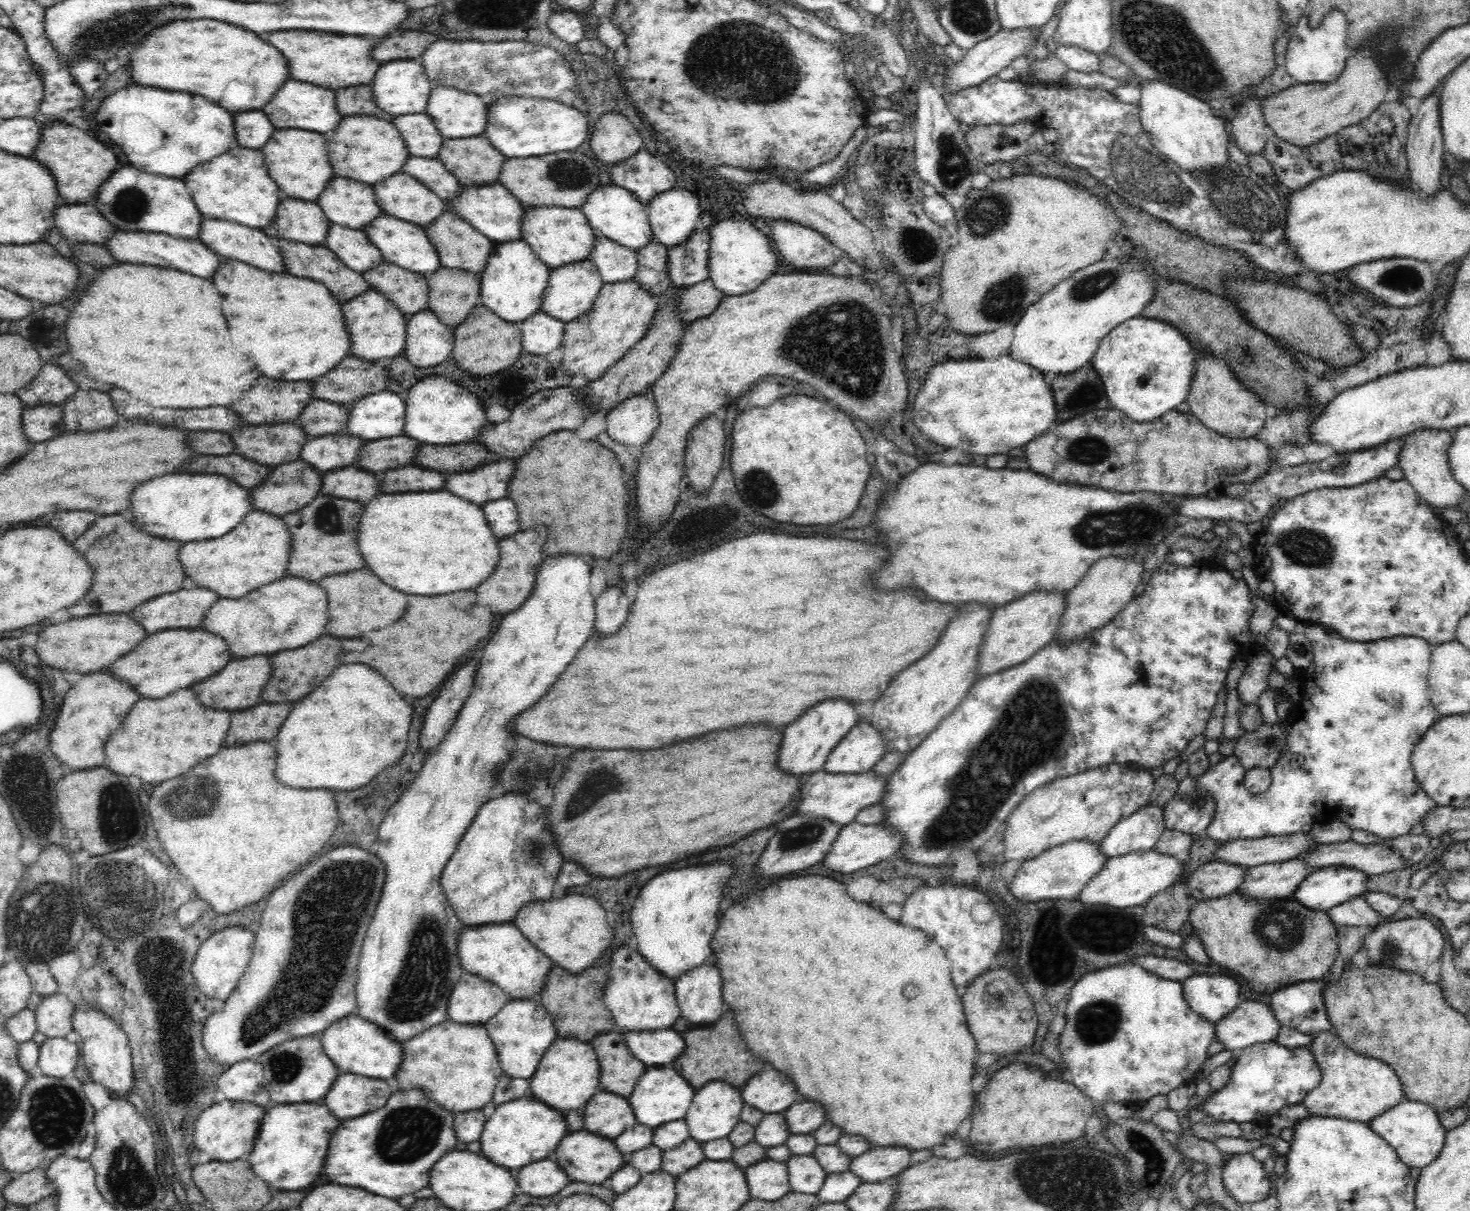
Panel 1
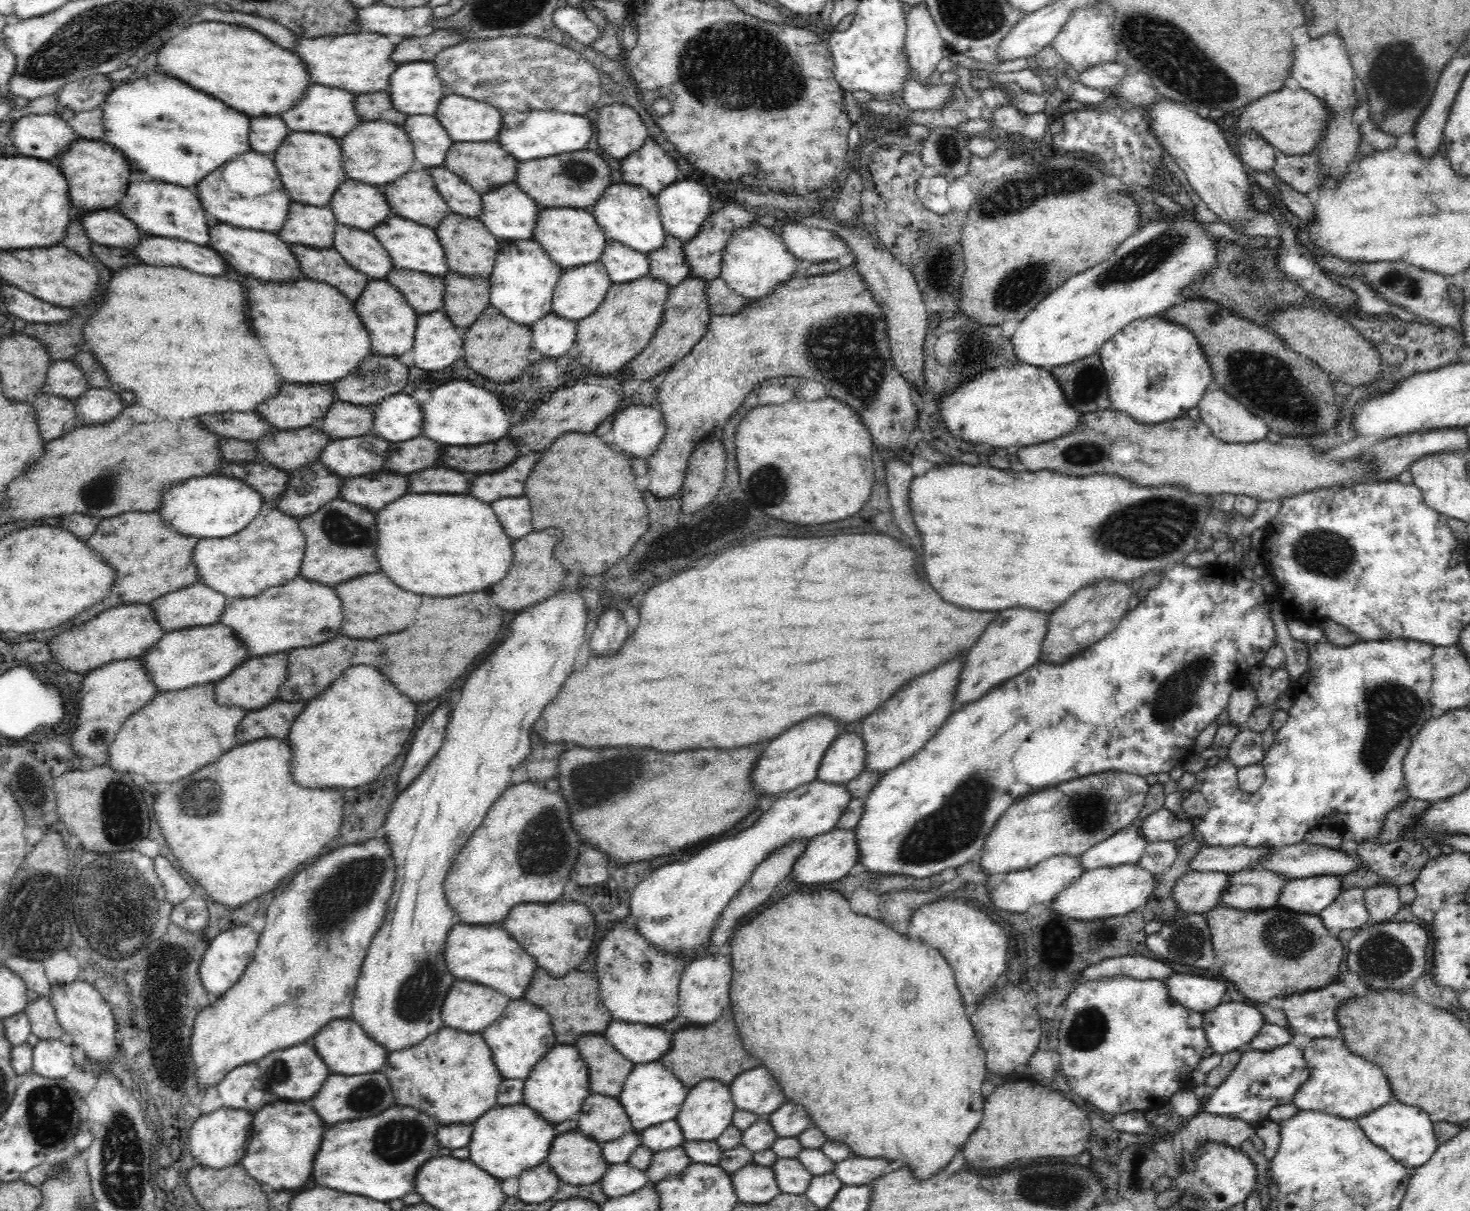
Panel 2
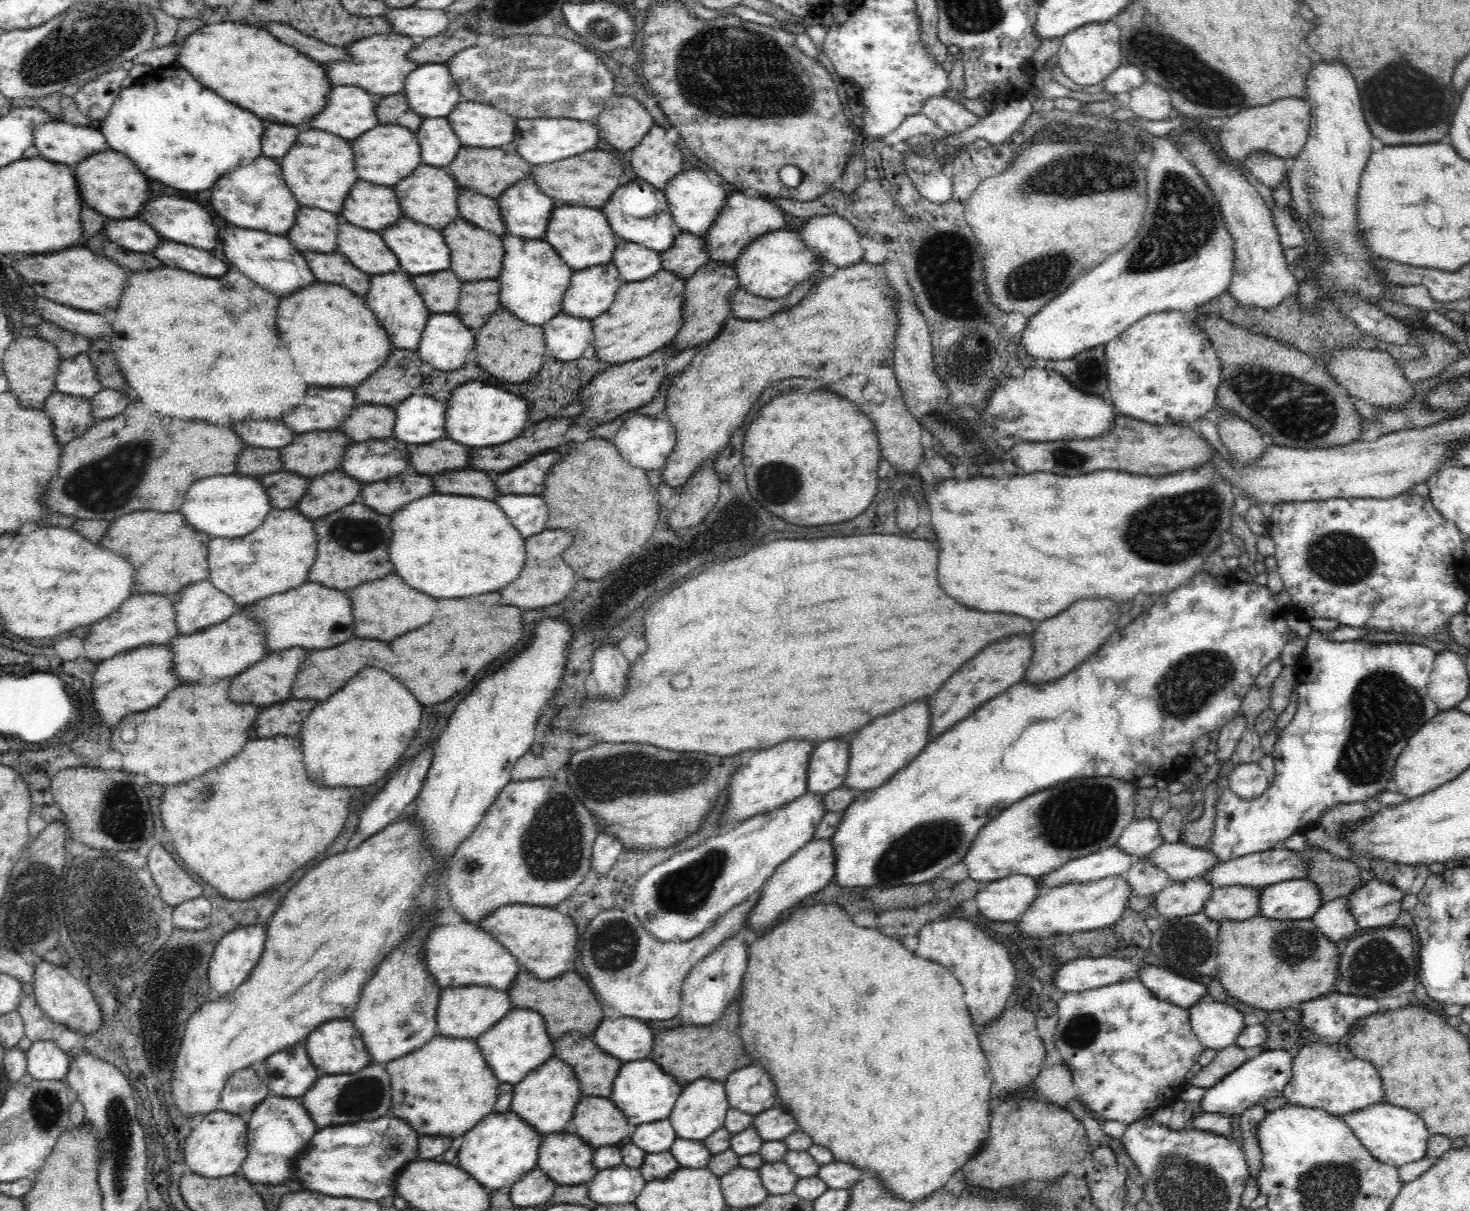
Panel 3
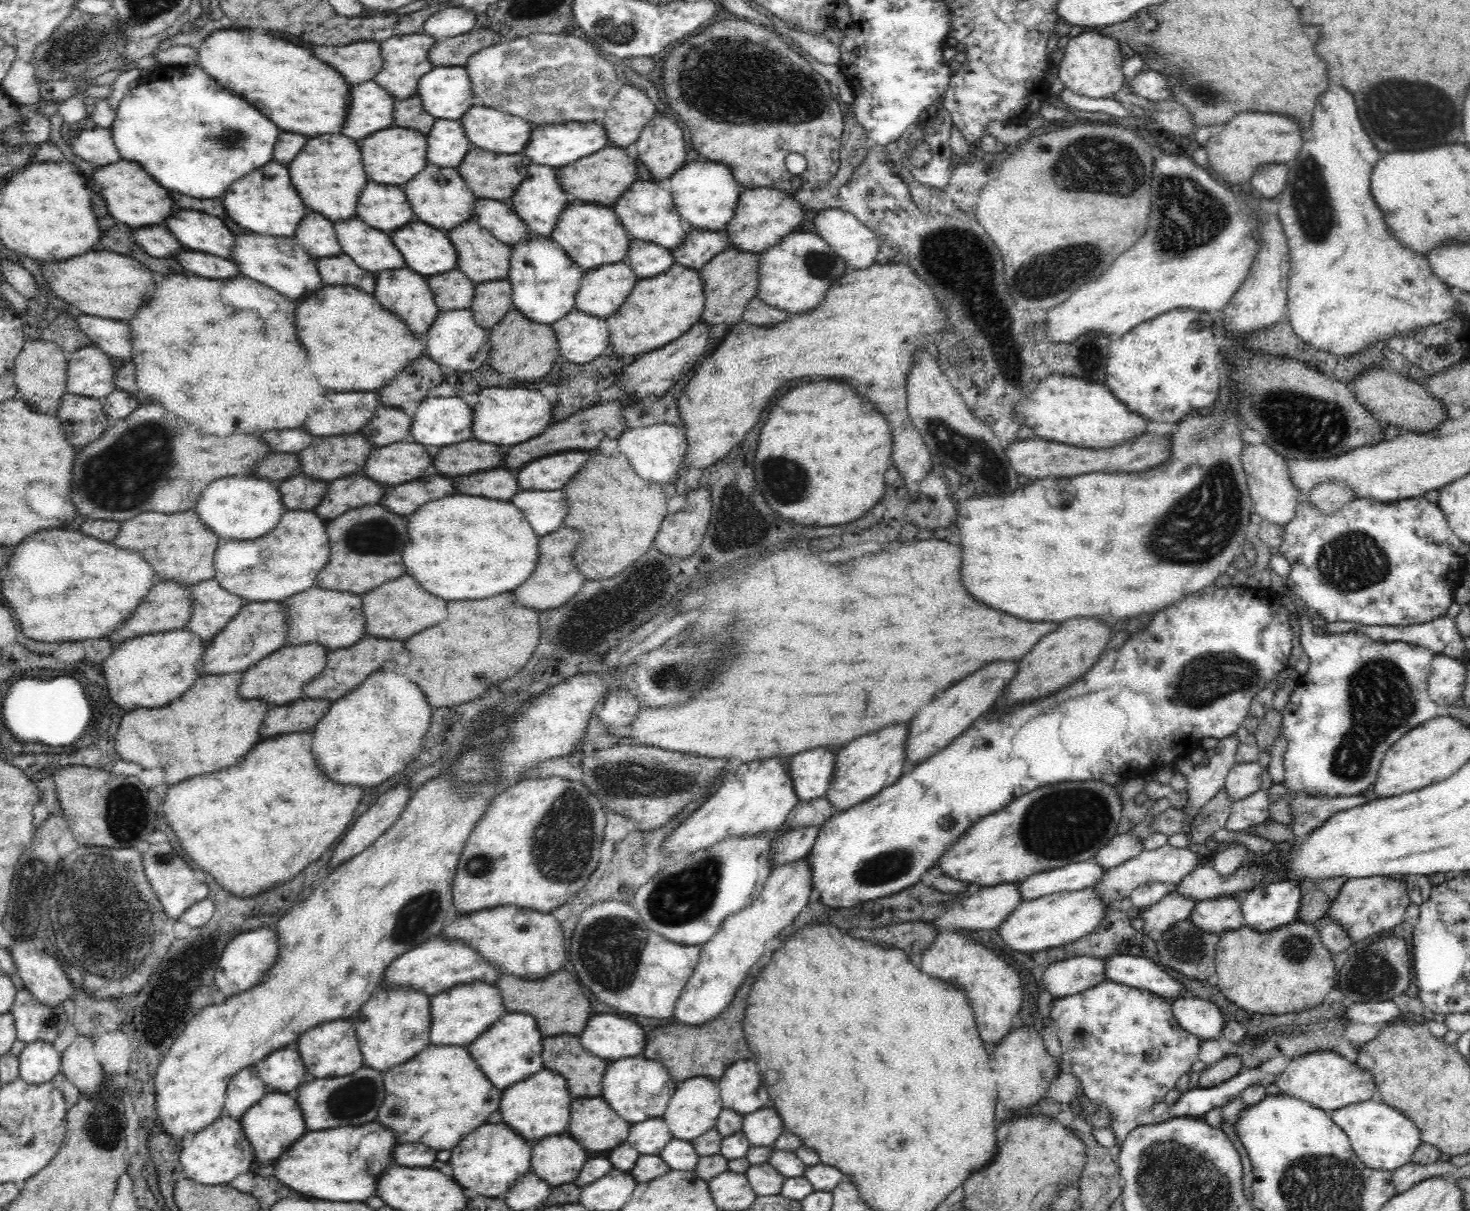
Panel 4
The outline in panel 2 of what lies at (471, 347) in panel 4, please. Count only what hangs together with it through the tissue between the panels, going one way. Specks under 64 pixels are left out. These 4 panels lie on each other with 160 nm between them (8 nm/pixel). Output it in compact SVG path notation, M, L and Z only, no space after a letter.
M443 310L419 315L412 352L422 370L442 370L460 358L463 331L454 326Z

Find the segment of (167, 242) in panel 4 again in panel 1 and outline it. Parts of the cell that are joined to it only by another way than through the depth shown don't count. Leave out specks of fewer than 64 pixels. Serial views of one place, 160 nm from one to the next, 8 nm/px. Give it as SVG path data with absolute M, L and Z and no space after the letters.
M92 204L58 206L56 228L75 243L97 245L104 244L116 232L116 228L108 224L108 220L104 220Z

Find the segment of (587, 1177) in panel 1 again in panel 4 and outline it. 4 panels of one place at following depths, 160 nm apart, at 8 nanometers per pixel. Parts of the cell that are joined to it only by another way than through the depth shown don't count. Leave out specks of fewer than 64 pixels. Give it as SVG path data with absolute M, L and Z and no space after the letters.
M558 1135L534 1143L531 1152L530 1170L552 1187L572 1183L580 1174L589 1154L580 1143L572 1140L572 1136Z

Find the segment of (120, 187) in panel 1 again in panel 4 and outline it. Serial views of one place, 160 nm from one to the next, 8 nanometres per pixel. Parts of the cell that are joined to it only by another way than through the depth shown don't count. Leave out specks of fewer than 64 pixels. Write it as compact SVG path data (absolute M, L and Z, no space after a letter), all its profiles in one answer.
M198 210L176 212L166 228L190 250L208 252L214 256L230 258L234 246L234 234L216 216L202 214Z

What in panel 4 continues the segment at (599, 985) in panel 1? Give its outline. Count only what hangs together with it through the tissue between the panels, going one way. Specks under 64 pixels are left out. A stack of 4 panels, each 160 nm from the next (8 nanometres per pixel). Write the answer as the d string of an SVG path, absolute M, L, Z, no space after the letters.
M566 970L554 972L548 978L542 978L536 982L502 974L500 980L496 980L496 988L500 990L504 1008L508 1012L522 1012L531 1015L536 1020L542 1036L564 1034L564 1032L578 1035L584 1031L584 1024L586 1024L588 1012L590 1012L590 1002L584 998L578 984L570 978L570 974Z

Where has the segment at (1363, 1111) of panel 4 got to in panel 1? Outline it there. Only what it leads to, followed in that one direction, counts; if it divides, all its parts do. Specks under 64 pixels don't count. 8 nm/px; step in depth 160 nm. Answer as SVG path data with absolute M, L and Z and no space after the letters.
M1402 1100L1380 1116L1366 1123L1369 1128L1396 1151L1396 1155L1409 1168L1423 1168L1438 1156L1447 1131L1440 1125L1436 1111L1422 1102Z

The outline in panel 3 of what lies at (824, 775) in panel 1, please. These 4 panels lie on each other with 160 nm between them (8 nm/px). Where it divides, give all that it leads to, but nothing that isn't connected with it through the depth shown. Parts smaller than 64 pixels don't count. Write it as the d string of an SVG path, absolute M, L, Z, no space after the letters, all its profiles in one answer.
M807 792L794 802L777 808L771 813L749 818L733 829L728 828L712 838L707 838L703 845L674 854L670 860L645 872L634 885L631 902L634 903L635 915L644 928L658 940L688 942L696 938L714 925L723 914L760 891L779 864L788 860L792 854L800 850L800 847L810 842L812 830L816 830L820 818L824 815L822 795Z

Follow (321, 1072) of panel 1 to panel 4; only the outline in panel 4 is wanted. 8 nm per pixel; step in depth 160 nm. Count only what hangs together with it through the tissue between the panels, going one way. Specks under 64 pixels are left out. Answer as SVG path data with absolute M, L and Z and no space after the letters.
M290 1042L278 1050L274 1050L267 1058L255 1063L260 1078L272 1086L276 1092L290 1092L307 1081L308 1074L300 1059L296 1042Z

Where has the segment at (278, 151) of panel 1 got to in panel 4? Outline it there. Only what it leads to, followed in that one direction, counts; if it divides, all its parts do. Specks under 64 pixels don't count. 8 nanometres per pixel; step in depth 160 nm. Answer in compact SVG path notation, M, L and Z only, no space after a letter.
M324 134L320 138L314 138L306 146L306 150L292 162L289 177L292 178L292 184L296 186L304 204L314 212L324 214L332 222L342 222L356 214L358 196L368 182L362 166L360 148L356 146L356 142L344 138L342 134L338 136Z

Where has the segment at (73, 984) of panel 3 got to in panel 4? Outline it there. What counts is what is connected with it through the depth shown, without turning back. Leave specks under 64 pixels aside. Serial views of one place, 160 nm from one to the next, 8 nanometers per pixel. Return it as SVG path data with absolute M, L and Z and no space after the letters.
M31 939L28 940L12 940L8 947L14 967L18 976L22 979L26 989L36 996L36 999L44 1005L56 1007L57 1005L68 1004L74 999L74 990L68 977L64 974L64 970L60 968L60 964L48 954L44 954L44 950L36 950Z

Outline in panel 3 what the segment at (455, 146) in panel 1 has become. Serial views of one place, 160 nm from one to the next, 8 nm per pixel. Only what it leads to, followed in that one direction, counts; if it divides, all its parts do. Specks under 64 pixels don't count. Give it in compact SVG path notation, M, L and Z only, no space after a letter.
M463 145L448 167L457 184L478 194L498 199L508 187L531 174L529 162L516 152L515 148L478 148Z

